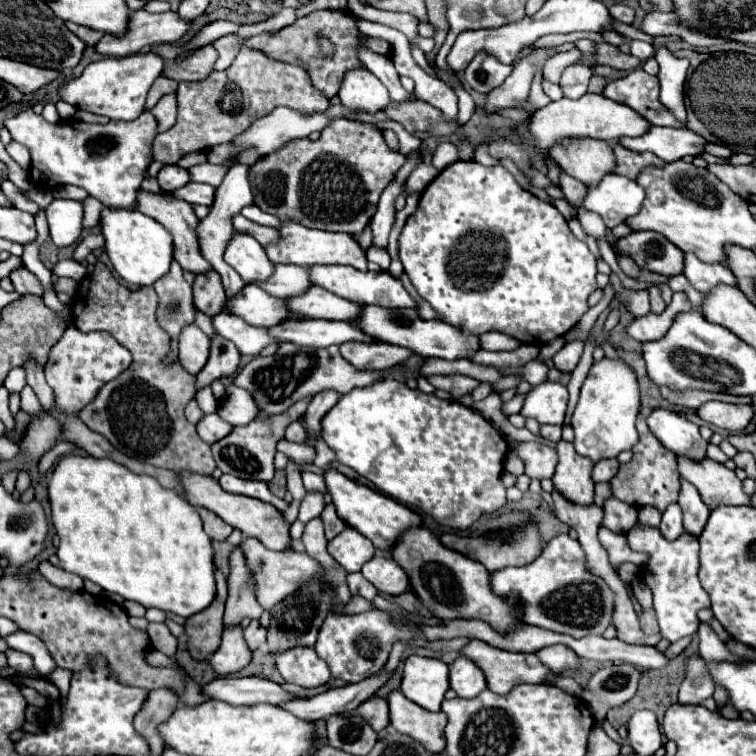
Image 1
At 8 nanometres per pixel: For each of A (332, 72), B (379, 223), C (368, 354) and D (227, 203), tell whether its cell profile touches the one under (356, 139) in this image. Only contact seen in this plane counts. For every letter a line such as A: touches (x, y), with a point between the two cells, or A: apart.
A: apart
B: touches (384, 189)
C: apart
D: touches (249, 185)

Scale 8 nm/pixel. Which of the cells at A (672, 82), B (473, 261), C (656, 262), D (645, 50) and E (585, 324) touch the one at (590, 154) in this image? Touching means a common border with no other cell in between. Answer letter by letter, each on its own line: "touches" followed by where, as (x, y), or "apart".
A: apart
B: apart
C: apart
D: apart
E: apart

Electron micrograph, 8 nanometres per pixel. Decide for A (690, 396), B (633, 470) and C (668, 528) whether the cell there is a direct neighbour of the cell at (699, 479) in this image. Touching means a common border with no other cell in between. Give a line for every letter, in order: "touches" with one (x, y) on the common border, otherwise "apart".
A: apart
B: touches (676, 467)
C: apart

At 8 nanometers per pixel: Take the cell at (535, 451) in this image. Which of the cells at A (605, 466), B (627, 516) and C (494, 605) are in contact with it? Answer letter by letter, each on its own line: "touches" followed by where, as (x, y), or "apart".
A: apart
B: apart
C: apart

